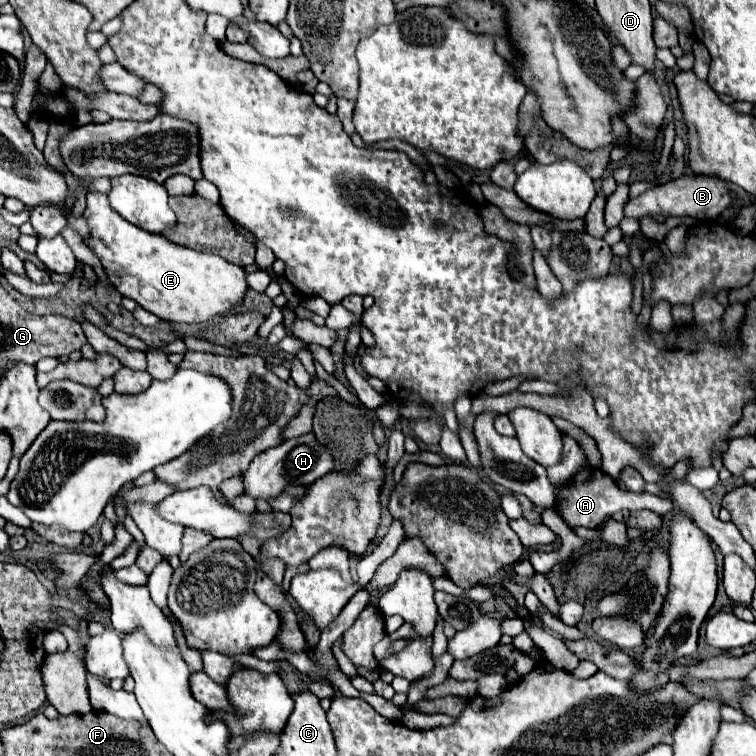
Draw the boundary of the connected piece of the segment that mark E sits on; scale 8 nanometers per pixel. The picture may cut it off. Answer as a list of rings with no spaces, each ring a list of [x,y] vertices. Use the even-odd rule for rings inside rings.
[[[99,192],[87,194],[85,218],[91,228],[91,238],[87,244],[95,252],[95,256],[101,260],[109,282],[115,286],[119,294],[135,300],[141,308],[155,314],[159,320],[187,324],[204,323],[211,320],[213,316],[229,312],[241,304],[243,294],[247,292],[247,280],[245,280],[247,274],[241,266],[231,264],[215,254],[205,254],[205,252],[197,252],[197,250],[173,244],[165,240],[161,234],[149,234],[129,224],[125,218],[121,218],[117,212],[111,210],[107,194],[99,194]]]

